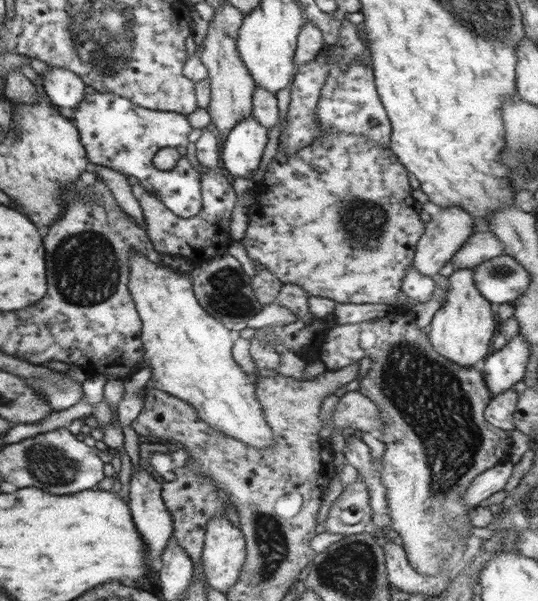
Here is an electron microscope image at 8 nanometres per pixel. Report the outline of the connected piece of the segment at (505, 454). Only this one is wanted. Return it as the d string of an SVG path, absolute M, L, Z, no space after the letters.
M394 307L391 312L388 312L384 317L377 317L368 321L361 321L360 323L345 323L344 325L336 324L327 329L327 338L325 342L320 345L317 357L325 364L327 370L339 370L352 363L362 361L364 357L370 357L372 363L370 369L366 370L364 375L358 378L359 391L364 394L370 401L374 402L374 405L379 411L379 417L383 421L383 430L381 435L378 435L384 442L386 449L384 450L381 461L385 463L383 472L381 473L381 479L387 489L387 501L390 506L390 518L392 518L392 527L399 534L400 545L405 549L407 553L407 560L411 567L420 575L425 577L438 577L442 571L448 569L448 573L453 576L463 569L462 564L463 552L466 551L467 539L469 539L469 530L471 529L469 519L469 509L463 501L463 493L470 487L472 480L480 475L483 471L490 469L498 464L504 464L510 461L511 455L511 443L512 439L510 433L488 423L485 418L484 410L491 401L491 391L485 384L483 373L477 371L474 366L469 368L463 368L458 365L457 362L446 359L443 355L440 355L429 340L428 334L423 329L416 326L416 314L412 310L407 311L401 307Z

